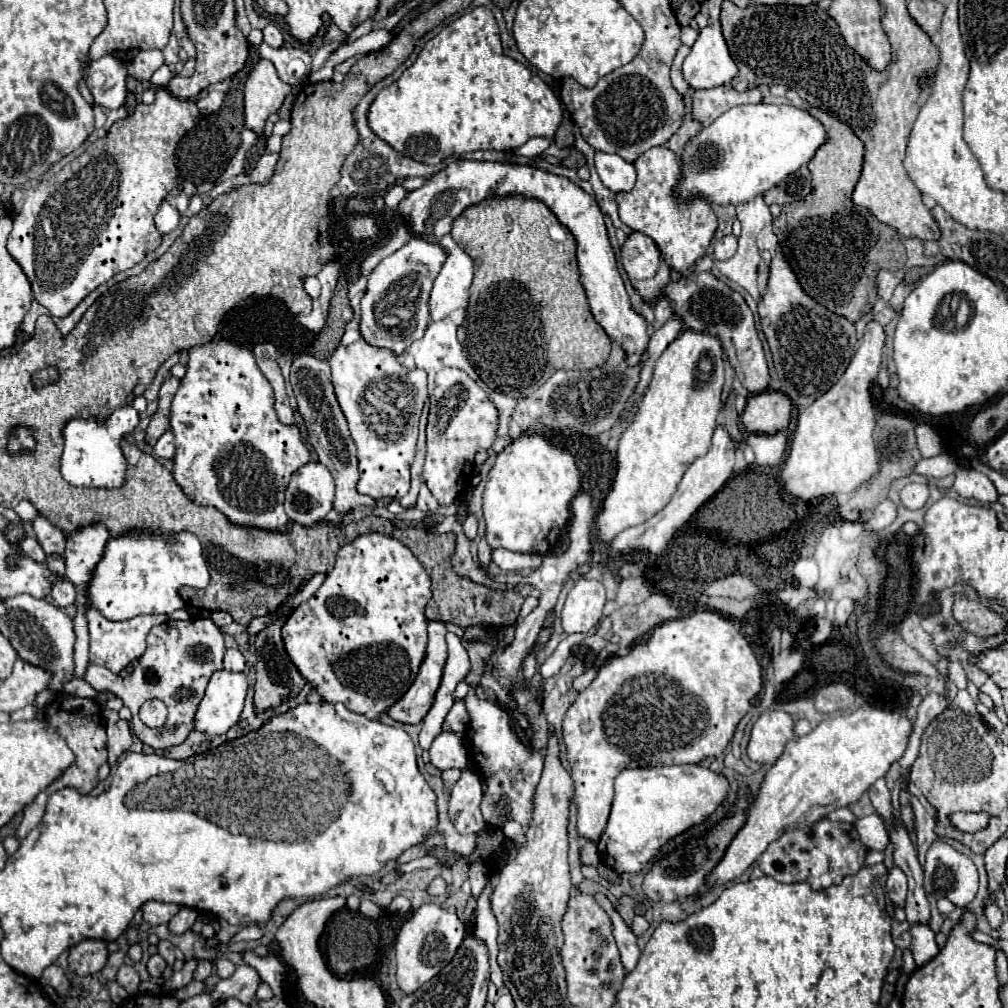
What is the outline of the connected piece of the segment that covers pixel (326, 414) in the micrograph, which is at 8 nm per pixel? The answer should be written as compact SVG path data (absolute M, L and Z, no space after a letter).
M301 354L293 360L291 364L291 378L289 378L291 386L293 386L293 394L297 400L297 410L305 420L307 426L307 434L309 434L309 442L315 448L319 462L323 462L329 472L335 478L335 502L333 502L333 510L339 514L347 514L351 512L355 506L361 504L369 504L373 506L375 500L371 500L369 496L363 496L357 492L357 480L359 480L359 472L357 472L357 458L355 458L355 444L351 440L349 428L347 428L347 420L339 408L339 402L333 394L333 386L331 386L331 370L327 366L327 360L319 360L311 354Z

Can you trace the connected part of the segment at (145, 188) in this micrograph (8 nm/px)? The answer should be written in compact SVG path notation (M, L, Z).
M155 88L153 104L139 102L131 116L117 120L103 138L53 174L51 180L41 180L35 186L17 188L13 192L13 230L7 250L29 276L35 300L47 306L51 316L67 316L97 286L111 280L117 272L133 268L147 252L159 248L161 234L153 218L167 196L181 192L175 148L199 118L201 112L193 100L179 100L165 88Z

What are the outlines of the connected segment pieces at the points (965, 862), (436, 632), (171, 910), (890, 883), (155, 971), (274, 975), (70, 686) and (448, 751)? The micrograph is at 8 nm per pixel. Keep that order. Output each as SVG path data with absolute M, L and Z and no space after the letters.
M935 840L931 844L931 848L927 850L927 860L925 860L923 872L925 872L925 892L933 894L935 898L945 896L945 898L949 898L959 908L967 906L975 898L975 894L977 894L979 878L977 878L977 868L975 868L973 860L967 854L957 852L947 842Z
M433 620L429 622L429 644L423 666L417 674L413 686L405 692L405 696L389 708L389 716L403 724L419 724L429 708L435 702L435 692L441 686L443 666L447 660L447 644L445 644L445 622Z
M153 900L153 902L145 902L141 906L141 910L143 910L143 920L151 926L157 926L157 924L167 924L171 920L171 916L175 916L179 912L179 906Z
M893 868L889 870L889 878L885 884L887 896L891 898L893 906L905 906L905 896L907 896L907 876L901 868Z
M155 954L155 956L151 956L151 958L149 958L147 970L149 970L149 974L151 974L151 976L161 976L165 966L167 966L167 964L165 964L163 956L161 956L161 954Z
M245 950L245 964L255 966L255 970L259 970L261 980L271 986L275 996L283 994L283 978L285 978L287 968L285 968L285 964L277 956L271 956L271 954L257 956L255 952Z
M73 678L71 682L67 682L67 686L63 686L63 692L67 694L77 694L77 696L83 696L83 698L95 698L99 692L95 688L91 688L83 678Z
M453 732L439 734L433 740L429 754L431 754L431 764L437 766L441 772L449 768L459 768L459 770L467 768L467 750Z

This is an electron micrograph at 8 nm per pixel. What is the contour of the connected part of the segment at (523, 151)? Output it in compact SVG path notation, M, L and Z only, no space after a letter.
M531 138L529 142L525 142L523 146L515 148L515 150L509 150L517 156L539 156L541 152L545 152L545 148L551 144L549 138Z

